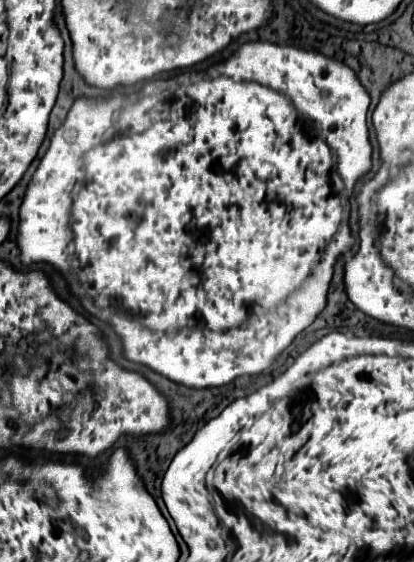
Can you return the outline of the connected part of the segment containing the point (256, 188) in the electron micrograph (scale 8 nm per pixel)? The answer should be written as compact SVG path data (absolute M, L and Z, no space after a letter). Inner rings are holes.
M255 41L255 43L245 43L229 61L215 65L211 69L215 71L199 75L201 81L197 81L195 77L187 81L187 75L181 75L173 81L152 80L127 93L125 111L122 105L124 97L120 93L112 93L111 96L107 96L108 98L78 97L73 107L69 109L65 123L53 133L51 145L43 155L25 191L25 199L19 213L21 217L19 231L17 231L21 261L25 265L51 263L53 267L63 271L67 279L79 279L81 283L73 283L73 293L83 299L83 307L87 311L97 311L97 317L107 323L121 321L123 317L135 317L135 321L143 321L143 325L113 325L123 341L127 359L143 363L175 383L183 383L187 387L197 387L197 389L221 387L231 383L235 377L257 375L265 371L275 361L275 357L305 327L309 327L317 317L317 313L325 307L327 289L333 275L333 263L337 255L345 253L353 245L347 225L349 195L355 181L371 169L371 151L373 151L369 149L369 131L367 131L367 109L371 97L359 85L355 73L345 65L327 59L321 53L285 45L273 45L267 41ZM251 311L259 313L259 317L249 317Z

